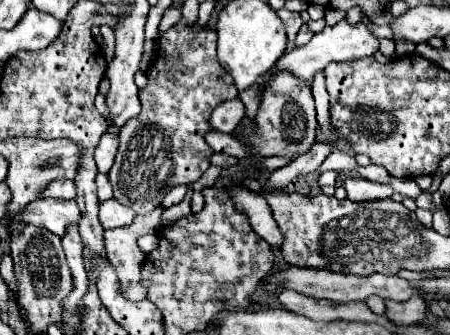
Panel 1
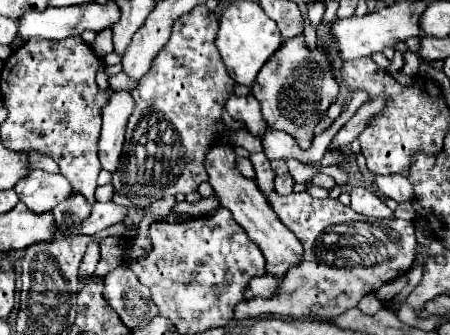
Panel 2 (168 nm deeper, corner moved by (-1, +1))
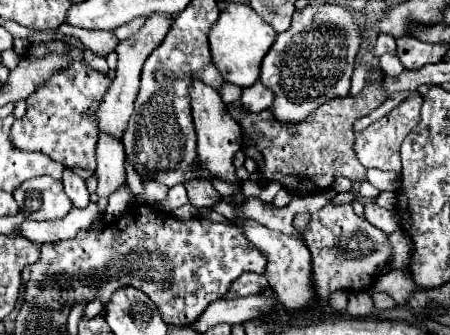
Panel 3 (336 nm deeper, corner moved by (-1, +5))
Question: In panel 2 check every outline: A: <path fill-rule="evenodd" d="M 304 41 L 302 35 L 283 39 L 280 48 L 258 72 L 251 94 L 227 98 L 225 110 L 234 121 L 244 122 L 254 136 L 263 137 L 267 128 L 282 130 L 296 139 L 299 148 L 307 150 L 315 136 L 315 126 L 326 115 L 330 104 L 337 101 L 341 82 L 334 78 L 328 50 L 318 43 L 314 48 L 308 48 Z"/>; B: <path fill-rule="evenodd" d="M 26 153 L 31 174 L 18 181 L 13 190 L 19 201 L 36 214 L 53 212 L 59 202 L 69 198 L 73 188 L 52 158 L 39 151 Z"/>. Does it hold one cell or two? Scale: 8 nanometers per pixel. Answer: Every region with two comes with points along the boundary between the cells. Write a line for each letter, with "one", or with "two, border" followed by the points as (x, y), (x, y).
A: two, border (251, 93), (260, 104), (261, 116), (269, 127)
B: two, border (31, 169), (38, 168), (48, 172), (60, 173)

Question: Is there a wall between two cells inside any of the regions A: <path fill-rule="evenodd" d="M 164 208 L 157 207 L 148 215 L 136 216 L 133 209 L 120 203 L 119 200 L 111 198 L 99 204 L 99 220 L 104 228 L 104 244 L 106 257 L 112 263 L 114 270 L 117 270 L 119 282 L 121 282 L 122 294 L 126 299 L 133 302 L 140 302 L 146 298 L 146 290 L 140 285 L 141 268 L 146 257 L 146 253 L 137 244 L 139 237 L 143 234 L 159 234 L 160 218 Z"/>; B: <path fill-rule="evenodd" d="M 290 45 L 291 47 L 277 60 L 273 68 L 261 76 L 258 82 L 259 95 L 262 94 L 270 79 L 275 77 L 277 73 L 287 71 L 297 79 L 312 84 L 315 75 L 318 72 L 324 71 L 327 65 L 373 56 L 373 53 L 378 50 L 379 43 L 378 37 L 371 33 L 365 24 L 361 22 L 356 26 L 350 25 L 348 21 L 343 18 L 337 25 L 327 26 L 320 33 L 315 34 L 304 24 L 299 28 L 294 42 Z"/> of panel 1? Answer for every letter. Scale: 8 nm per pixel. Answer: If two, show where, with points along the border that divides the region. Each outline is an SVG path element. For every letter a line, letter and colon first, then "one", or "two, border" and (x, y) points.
A: two, border (136, 216), (129, 224), (104, 230)
B: two, border (314, 34), (302, 46), (291, 47)

